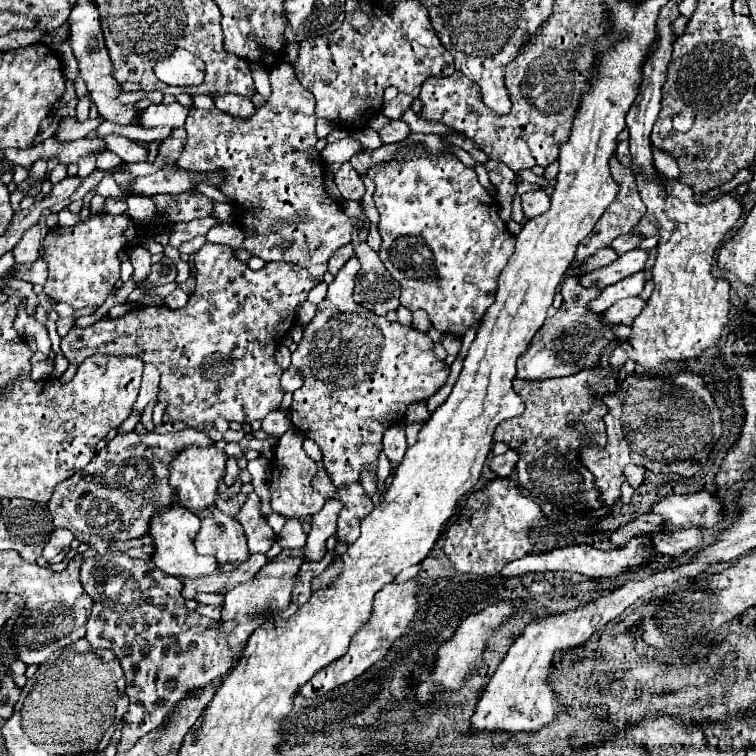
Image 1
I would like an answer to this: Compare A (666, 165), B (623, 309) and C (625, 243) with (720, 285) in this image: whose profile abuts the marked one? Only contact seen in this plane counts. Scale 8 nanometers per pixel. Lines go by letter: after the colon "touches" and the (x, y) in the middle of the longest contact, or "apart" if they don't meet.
A: touches (666, 180)
B: touches (639, 313)
C: touches (638, 232)

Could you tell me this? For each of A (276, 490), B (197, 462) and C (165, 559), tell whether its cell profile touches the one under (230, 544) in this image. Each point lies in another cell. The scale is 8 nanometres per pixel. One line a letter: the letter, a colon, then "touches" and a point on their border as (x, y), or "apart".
A: apart
B: touches (209, 517)
C: touches (200, 554)

